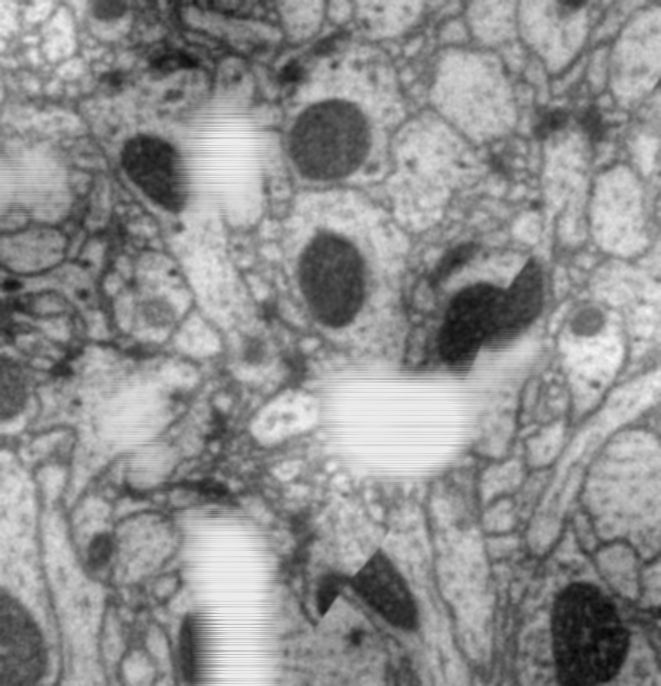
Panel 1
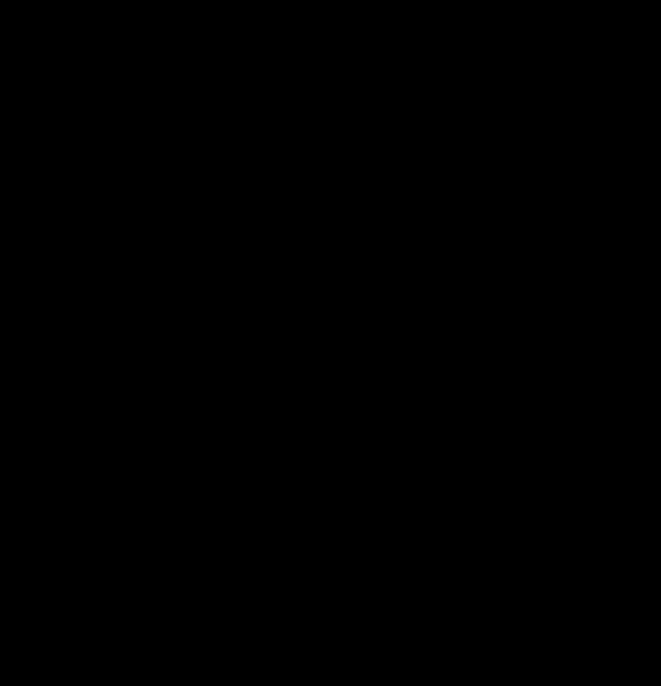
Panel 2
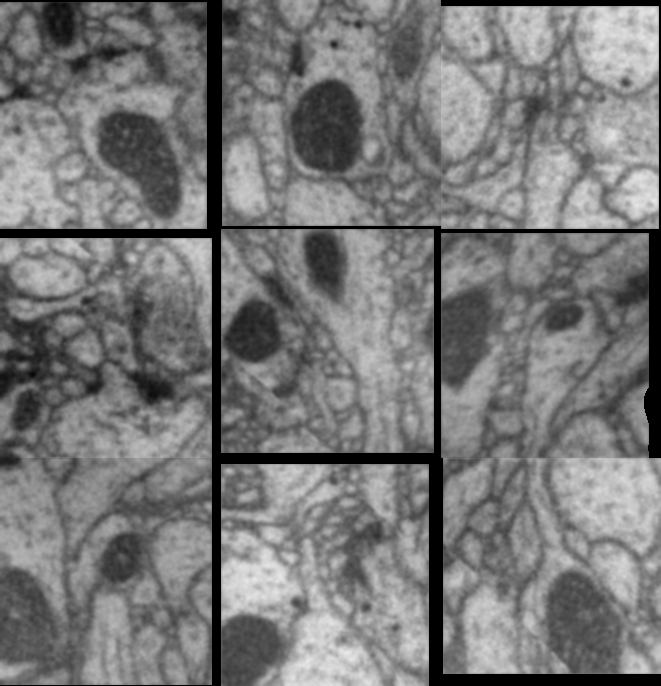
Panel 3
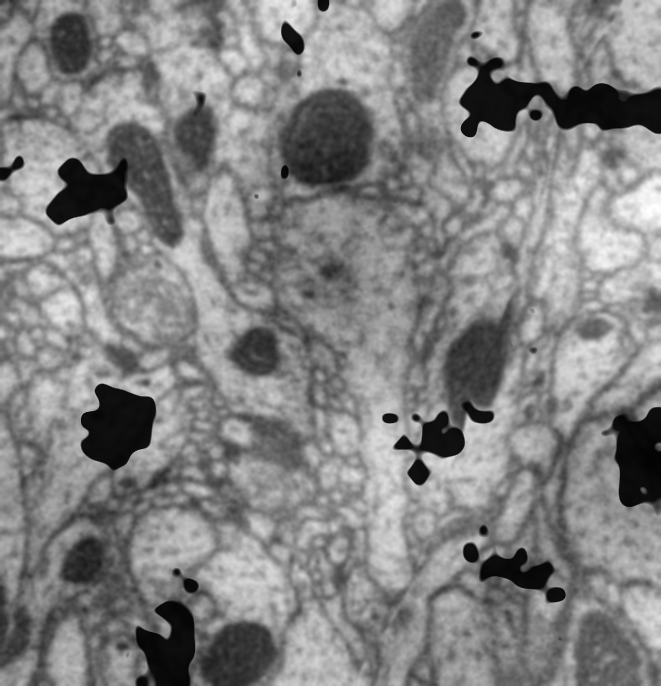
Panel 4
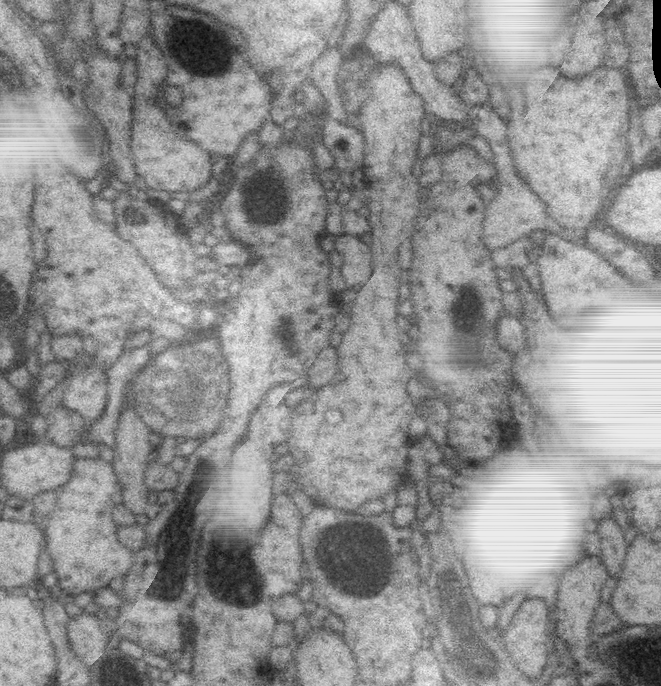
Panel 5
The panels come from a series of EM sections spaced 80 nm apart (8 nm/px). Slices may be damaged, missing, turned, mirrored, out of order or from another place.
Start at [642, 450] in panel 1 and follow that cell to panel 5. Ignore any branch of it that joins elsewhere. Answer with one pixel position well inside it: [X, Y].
[569, 141]

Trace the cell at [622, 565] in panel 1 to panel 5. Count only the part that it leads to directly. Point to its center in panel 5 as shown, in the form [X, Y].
[583, 47]

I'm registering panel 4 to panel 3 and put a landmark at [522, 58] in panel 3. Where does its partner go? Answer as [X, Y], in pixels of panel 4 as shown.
[547, 62]

